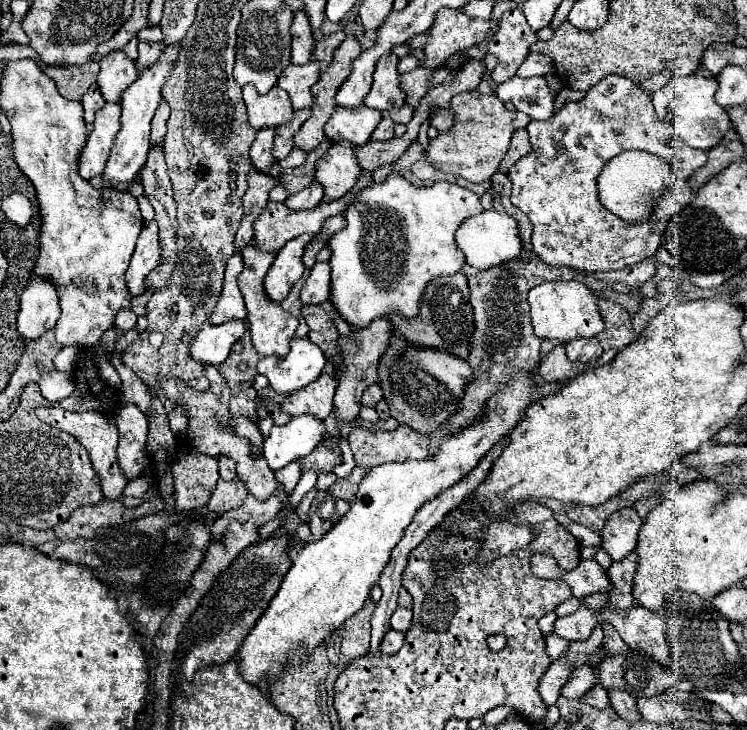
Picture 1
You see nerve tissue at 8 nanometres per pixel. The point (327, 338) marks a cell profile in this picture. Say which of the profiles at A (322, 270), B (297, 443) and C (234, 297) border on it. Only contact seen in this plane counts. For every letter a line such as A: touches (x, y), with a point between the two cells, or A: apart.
A: touches (312, 304)
B: apart
C: apart

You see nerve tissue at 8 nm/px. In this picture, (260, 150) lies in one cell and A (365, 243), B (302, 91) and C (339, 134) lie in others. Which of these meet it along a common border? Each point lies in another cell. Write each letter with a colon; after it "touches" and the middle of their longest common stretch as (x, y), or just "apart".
A: apart
B: apart
C: apart

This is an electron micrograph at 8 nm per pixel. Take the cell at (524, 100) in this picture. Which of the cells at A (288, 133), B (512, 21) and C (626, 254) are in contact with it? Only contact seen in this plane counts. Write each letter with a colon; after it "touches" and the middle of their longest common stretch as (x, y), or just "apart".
A: apart
B: touches (507, 79)
C: touches (543, 119)

